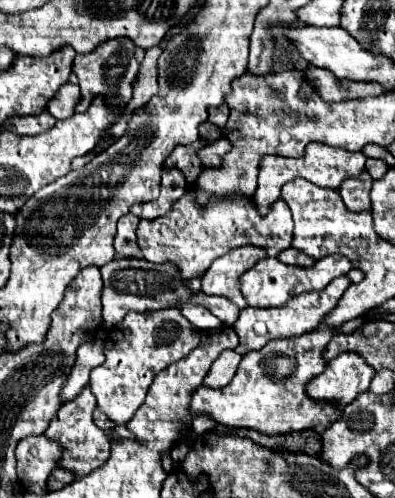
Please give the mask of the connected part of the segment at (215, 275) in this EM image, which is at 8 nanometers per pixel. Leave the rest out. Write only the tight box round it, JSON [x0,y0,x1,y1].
[201,245,266,308]

